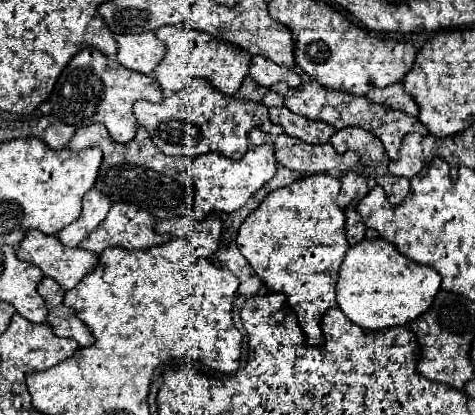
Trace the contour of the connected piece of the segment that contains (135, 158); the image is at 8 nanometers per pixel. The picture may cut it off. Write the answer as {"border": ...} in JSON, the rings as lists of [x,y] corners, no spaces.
{"border":[[[94,123],[76,131],[70,139],[68,147],[72,151],[82,151],[86,147],[100,147],[104,153],[96,187],[110,197],[112,203],[124,201],[134,203],[146,211],[150,211],[156,219],[172,219],[178,215],[186,215],[192,209],[194,199],[194,183],[190,173],[190,159],[186,157],[166,157],[152,141],[146,129],[138,127],[136,137],[130,143],[116,143],[108,137],[108,131],[102,123]]]}

